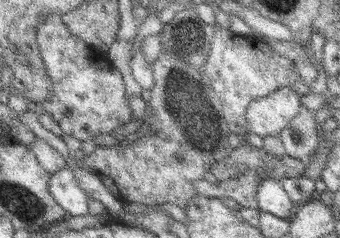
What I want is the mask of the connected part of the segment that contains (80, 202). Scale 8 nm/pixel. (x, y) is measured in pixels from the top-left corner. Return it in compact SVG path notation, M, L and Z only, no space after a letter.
M68 166L51 174L48 189L55 202L71 216L87 215L89 196L81 189L79 181Z

